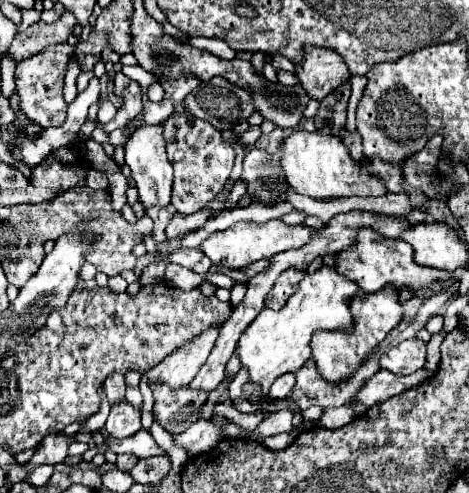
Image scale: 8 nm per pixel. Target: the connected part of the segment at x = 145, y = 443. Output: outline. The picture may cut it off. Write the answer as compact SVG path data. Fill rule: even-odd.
M140 429L134 437L126 437L126 439L106 437L106 443L108 443L108 449L114 451L116 455L130 453L130 455L136 455L138 459L154 457L154 455L162 455L162 453L166 453L164 449L160 449L160 447L156 445L156 441L152 439L150 431L146 431L146 429Z

